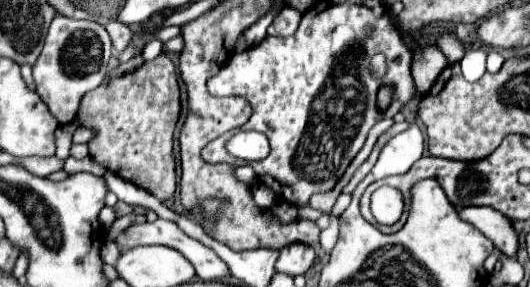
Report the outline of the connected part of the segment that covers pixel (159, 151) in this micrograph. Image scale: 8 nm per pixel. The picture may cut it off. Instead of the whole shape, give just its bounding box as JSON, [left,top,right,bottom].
[80,52,180,202]

